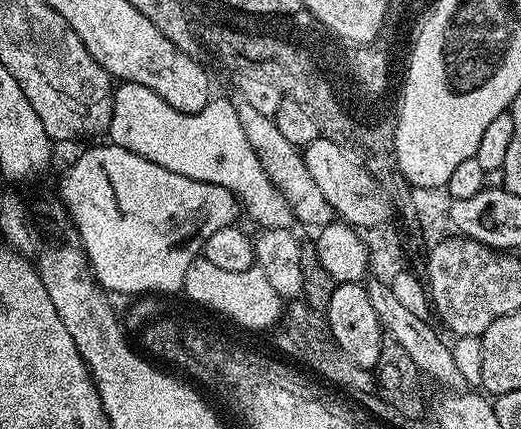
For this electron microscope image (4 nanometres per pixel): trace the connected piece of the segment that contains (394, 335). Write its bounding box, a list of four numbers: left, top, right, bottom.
[366,282,466,391]

